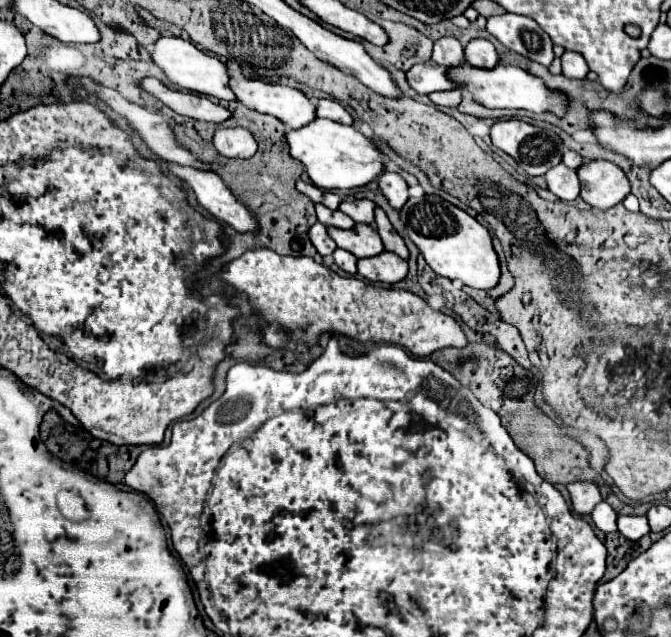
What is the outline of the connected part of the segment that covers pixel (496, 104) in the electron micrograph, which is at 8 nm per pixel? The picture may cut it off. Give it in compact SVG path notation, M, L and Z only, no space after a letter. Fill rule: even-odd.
M461 64L457 68L453 68L453 74L457 74L457 78L461 78L461 88L471 92L473 100L477 100L479 104L487 106L487 108L523 108L535 114L541 112L551 112L557 118L563 118L569 106L569 96L565 96L559 90L549 90L545 86L545 82L529 72L525 72L519 66L507 66L507 64L497 64L497 68L493 70L473 70L467 64Z

